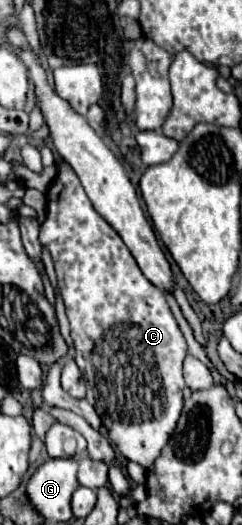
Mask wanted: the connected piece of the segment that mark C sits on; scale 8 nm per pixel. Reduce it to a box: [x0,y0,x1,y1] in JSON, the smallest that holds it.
[39,161,187,469]

